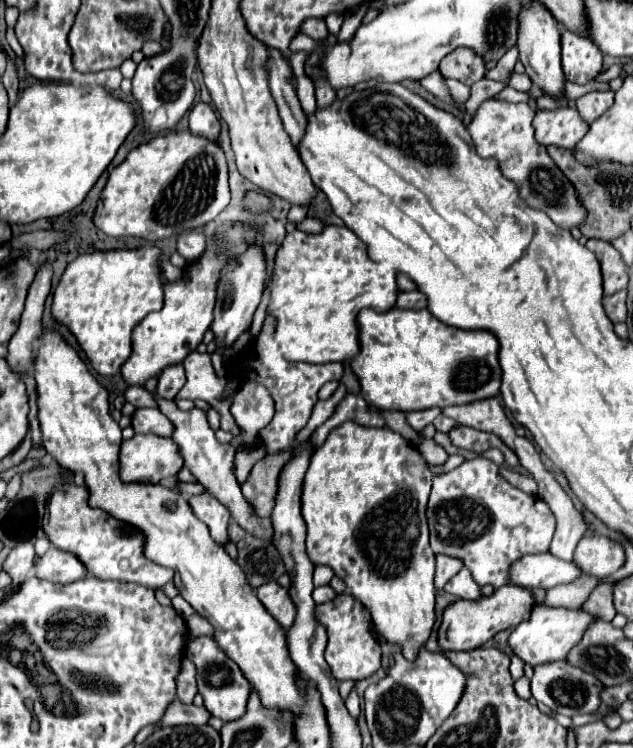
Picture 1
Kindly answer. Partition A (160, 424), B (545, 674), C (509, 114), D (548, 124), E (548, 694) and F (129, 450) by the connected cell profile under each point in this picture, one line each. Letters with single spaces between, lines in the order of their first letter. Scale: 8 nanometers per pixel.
A
B E
C
D
F

